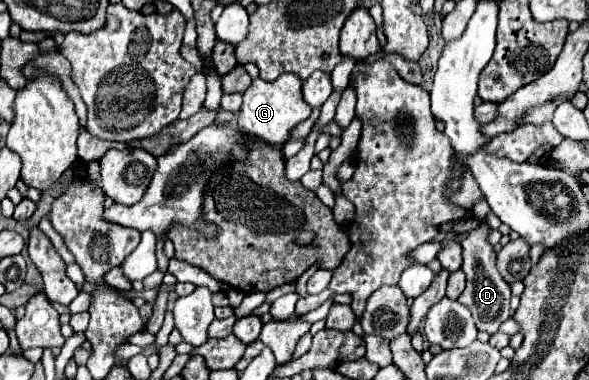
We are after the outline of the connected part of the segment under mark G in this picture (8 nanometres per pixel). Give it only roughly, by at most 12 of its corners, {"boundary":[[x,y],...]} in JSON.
{"boundary":[[255,79],[243,93],[239,129],[285,145],[311,115],[301,79]]}

